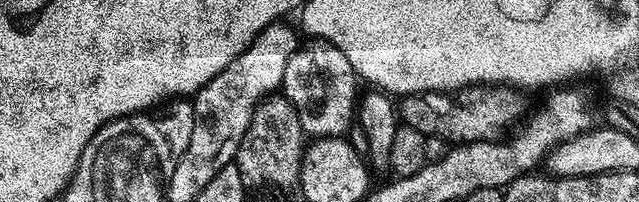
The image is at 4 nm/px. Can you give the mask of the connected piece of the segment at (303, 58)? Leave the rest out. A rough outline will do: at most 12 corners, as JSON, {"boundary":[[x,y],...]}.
{"boundary":[[309,43],[280,92],[310,138],[345,137],[359,78],[347,55]]}

